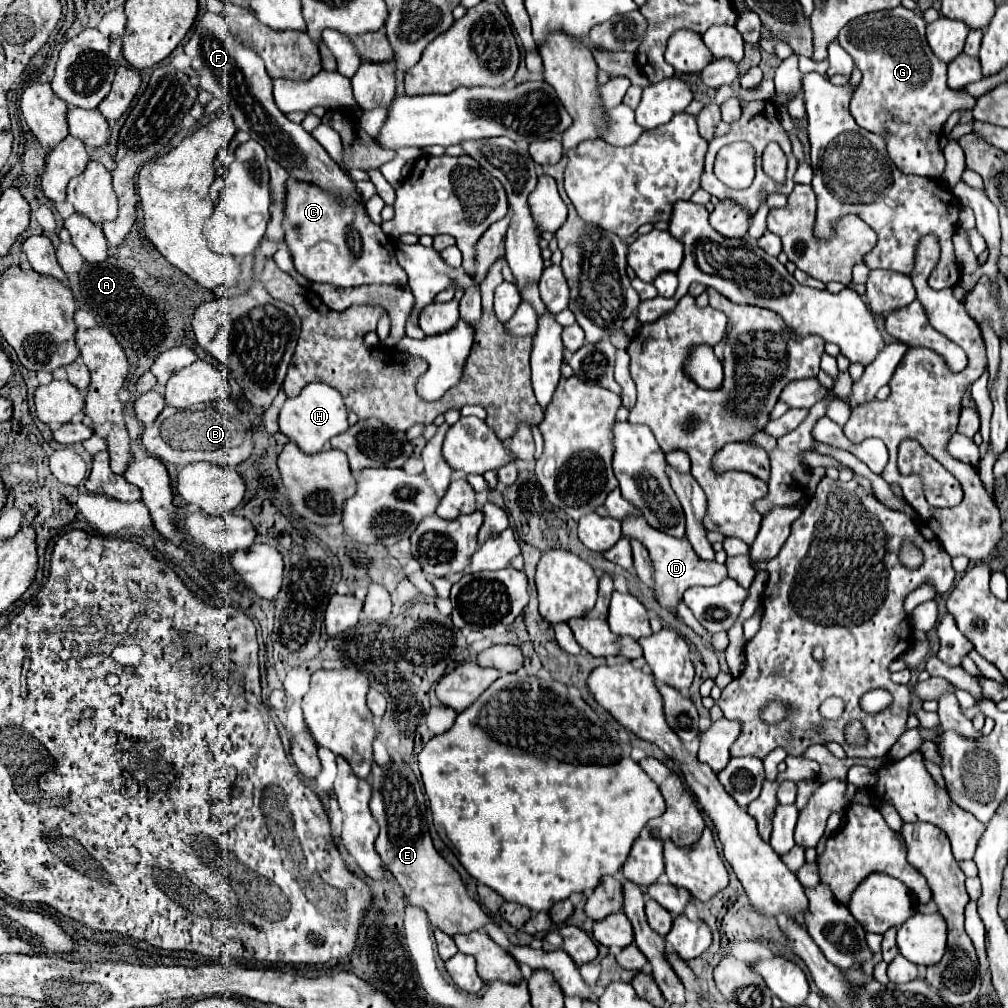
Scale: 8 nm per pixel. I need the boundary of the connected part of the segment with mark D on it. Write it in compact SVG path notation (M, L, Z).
M628 515L628 517L622 519L622 535L640 541L648 549L650 559L652 559L654 569L656 569L656 575L654 575L654 579L656 579L656 599L662 607L676 607L682 593L688 587L718 585L728 577L728 569L726 569L724 563L698 559L698 555L694 555L694 549L690 547L690 543L686 543L686 539L674 539L670 535L662 535L660 531L654 531L646 523L646 519L642 519L640 515L638 517Z

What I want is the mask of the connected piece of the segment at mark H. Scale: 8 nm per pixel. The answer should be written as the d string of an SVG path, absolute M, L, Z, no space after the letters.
M316 381L306 385L298 397L286 399L280 411L280 431L288 439L296 441L296 445L310 455L326 449L330 439L340 435L346 429L348 429L348 407L344 405L340 391L336 391L334 387L328 387L326 383Z

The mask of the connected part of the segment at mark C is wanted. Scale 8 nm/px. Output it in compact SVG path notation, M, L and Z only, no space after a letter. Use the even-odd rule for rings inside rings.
M288 179L286 183L286 199L284 199L284 221L282 221L286 243L294 259L294 267L300 275L304 275L312 283L332 283L336 287L356 287L368 283L394 283L406 285L408 275L398 265L394 257L394 239L388 237L382 227L374 225L364 209L364 203L348 201L342 205L334 193L306 181Z

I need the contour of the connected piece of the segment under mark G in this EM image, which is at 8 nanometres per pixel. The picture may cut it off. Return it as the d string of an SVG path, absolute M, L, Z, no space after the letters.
M902 5L888 11L870 13L848 23L840 31L838 43L842 43L844 51L854 59L854 63L862 71L862 81L856 87L850 101L850 113L856 119L856 123L868 131L886 137L890 159L896 163L900 171L932 179L940 177L944 171L944 155L938 147L942 125L954 111L972 109L974 97L968 95L966 91L952 91L946 85L946 65L940 59L936 59L936 55L932 55L926 43L926 23L922 15Z

